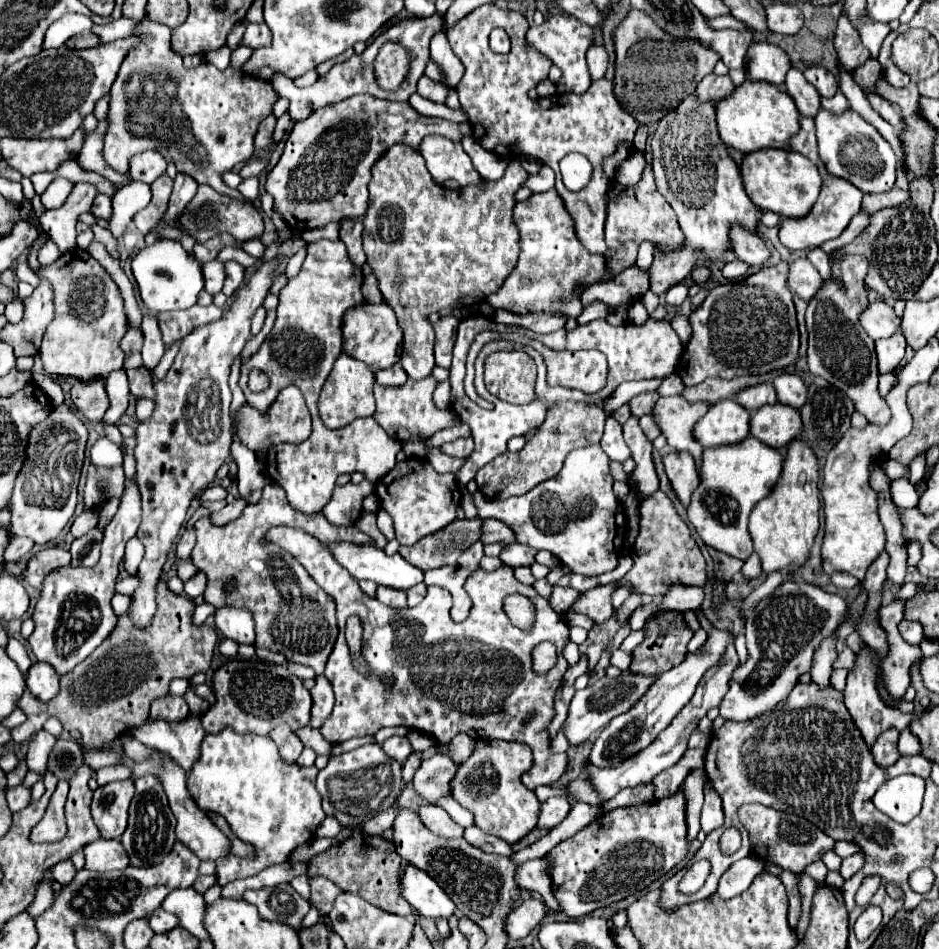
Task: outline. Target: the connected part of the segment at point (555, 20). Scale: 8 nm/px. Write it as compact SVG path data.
M558 14L558 16L550 16L542 26L530 26L530 30L526 32L526 44L532 46L534 50L538 50L540 54L544 54L546 58L552 60L554 66L558 66L562 70L562 78L556 84L558 94L584 94L590 88L590 72L588 72L588 64L586 64L586 50L594 44L594 34L592 34L592 26L582 24L580 20L572 18L570 14Z

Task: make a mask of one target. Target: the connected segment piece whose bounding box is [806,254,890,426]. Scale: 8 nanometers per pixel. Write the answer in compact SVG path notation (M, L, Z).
M830 256L832 278L822 282L822 290L814 294L806 310L808 328L808 368L812 374L826 378L832 386L842 388L842 392L854 402L856 410L878 426L890 422L890 408L878 392L878 368L874 354L874 340L868 338L866 330L860 326L860 314L866 310L868 294L864 278L868 274L868 262L862 256Z

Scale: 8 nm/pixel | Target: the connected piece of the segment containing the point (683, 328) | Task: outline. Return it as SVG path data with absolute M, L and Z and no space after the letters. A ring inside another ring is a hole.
M678 314L678 316L674 316L672 318L672 328L676 330L676 334L680 336L680 342L682 342L682 346L686 346L686 342L690 340L690 334L692 334L692 330L690 330L690 320L688 320L688 316L682 316L682 314Z

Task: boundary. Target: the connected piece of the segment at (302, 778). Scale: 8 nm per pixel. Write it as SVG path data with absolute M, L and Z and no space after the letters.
M230 728L218 732L218 734L206 734L202 740L202 750L198 762L188 772L188 790L192 798L196 800L200 810L212 810L224 817L234 836L238 836L242 842L250 844L254 848L254 860L241 859L230 854L225 859L217 860L216 876L218 884L224 886L238 878L248 878L258 874L260 870L282 864L290 858L292 850L300 844L314 838L316 828L326 818L322 810L322 798L316 790L316 777L319 770L315 766L300 767L298 764L286 764L278 756L276 744L268 736L256 736L256 734L238 734Z

